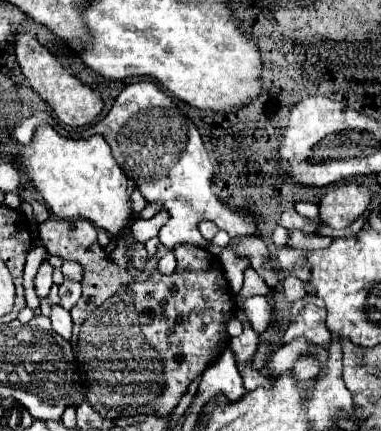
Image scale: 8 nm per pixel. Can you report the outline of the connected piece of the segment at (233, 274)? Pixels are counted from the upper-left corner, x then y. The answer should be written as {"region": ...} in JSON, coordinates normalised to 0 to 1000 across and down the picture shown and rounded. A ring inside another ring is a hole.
{"region":[[[588,578],[572,594],[585,633],[601,652],[601,666],[627,680],[633,661],[638,661],[638,629],[659,615],[648,596],[622,592],[612,578]]]}

